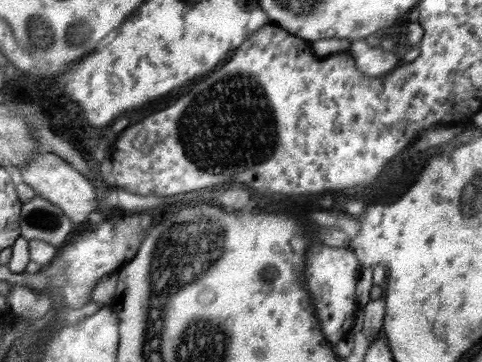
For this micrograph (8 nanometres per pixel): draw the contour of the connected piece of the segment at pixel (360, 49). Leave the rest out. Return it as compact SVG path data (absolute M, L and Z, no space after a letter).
M365 41L353 43L353 57L357 70L374 78L391 73L400 61L395 53L369 47Z

